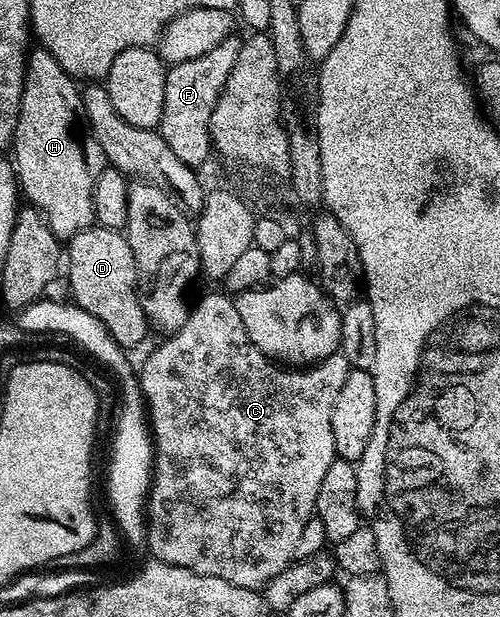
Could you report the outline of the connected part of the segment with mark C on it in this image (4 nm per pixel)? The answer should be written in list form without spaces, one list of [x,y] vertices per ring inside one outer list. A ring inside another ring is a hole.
[[[219,293],[206,295],[197,306],[195,303],[188,311],[186,324],[182,324],[178,332],[167,335],[163,339],[164,343],[145,360],[144,367],[140,366],[138,370],[141,392],[147,405],[147,417],[150,419],[151,436],[154,439],[154,469],[146,503],[146,546],[148,550],[152,549],[151,557],[155,561],[181,566],[202,576],[218,576],[218,580],[238,584],[238,588],[263,591],[264,585],[274,580],[278,572],[292,565],[302,528],[306,528],[306,524],[315,515],[318,488],[322,488],[322,480],[326,477],[330,464],[337,458],[332,417],[336,397],[342,384],[346,384],[350,367],[346,356],[339,352],[307,368],[285,368],[273,362],[252,343],[250,336],[246,336],[246,328],[242,324],[242,316],[238,316],[235,301],[227,293]]]

